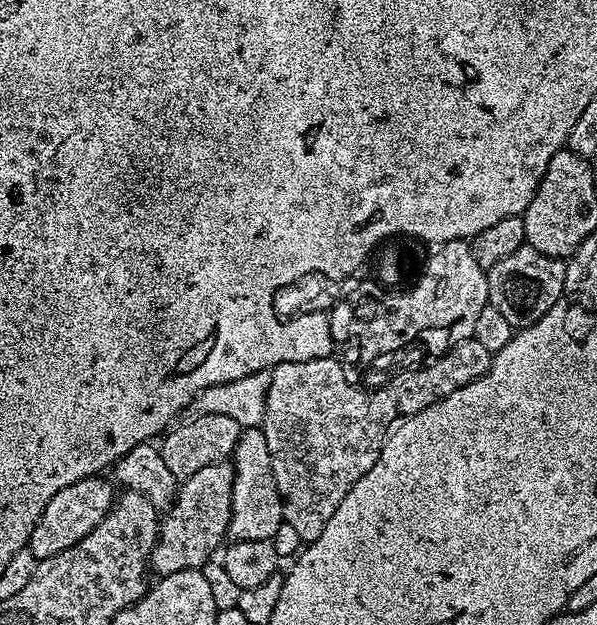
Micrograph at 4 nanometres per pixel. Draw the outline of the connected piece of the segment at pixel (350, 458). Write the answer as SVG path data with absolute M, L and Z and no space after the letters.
M466 338L460 344L450 346L443 358L431 366L410 370L403 378L387 384L383 390L361 390L346 376L345 365L337 357L316 360L285 362L270 370L270 387L264 408L261 430L268 440L268 452L272 456L272 472L276 476L276 488L282 497L282 521L292 524L303 543L309 544L324 532L332 512L340 508L340 500L348 496L352 484L376 464L392 427L399 420L410 418L416 412L436 404L444 396L475 382L488 372L492 354L475 338Z

